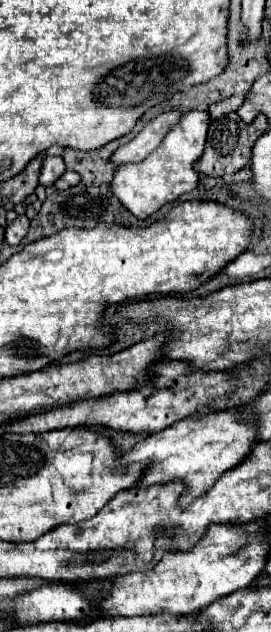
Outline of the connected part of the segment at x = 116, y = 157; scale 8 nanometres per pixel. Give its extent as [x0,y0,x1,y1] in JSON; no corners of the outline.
[111,110,181,166]

